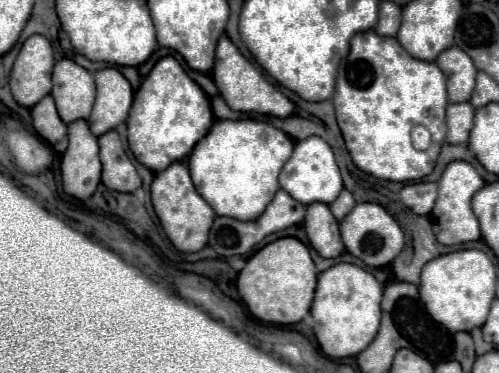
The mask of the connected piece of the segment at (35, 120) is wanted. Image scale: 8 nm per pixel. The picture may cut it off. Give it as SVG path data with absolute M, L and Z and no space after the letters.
M44 96L32 108L32 126L58 154L64 152L64 148L68 146L66 124L60 120L52 96Z

